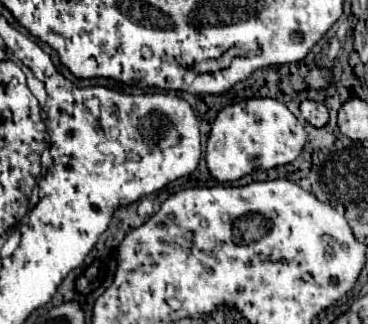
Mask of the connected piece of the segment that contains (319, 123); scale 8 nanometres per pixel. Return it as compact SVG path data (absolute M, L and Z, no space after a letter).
M306 99L300 105L300 113L314 127L324 127L328 123L328 109L322 103L316 103L316 101Z

